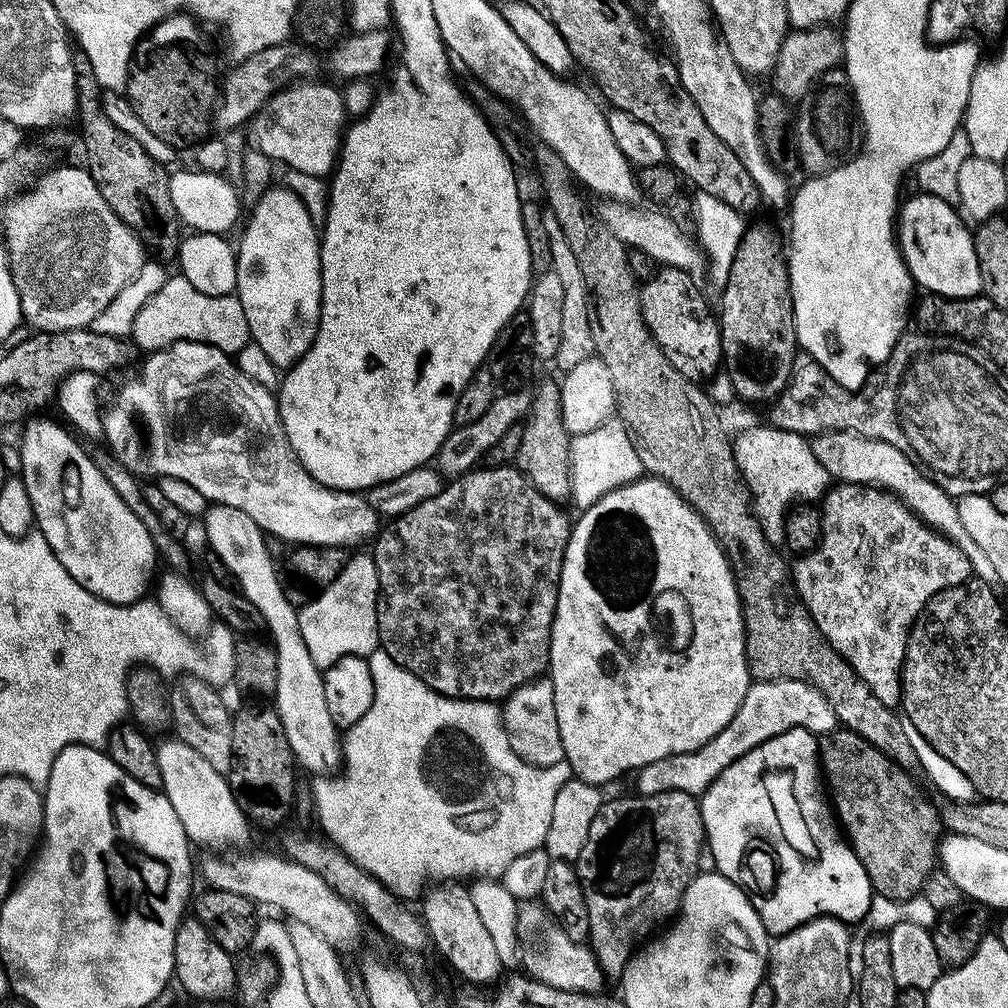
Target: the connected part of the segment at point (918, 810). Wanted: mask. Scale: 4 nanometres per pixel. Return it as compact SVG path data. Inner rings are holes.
M843 726L819 741L818 759L834 815L862 862L873 893L891 900L921 895L929 874L938 868L940 808L932 805L909 769L898 766L866 738Z

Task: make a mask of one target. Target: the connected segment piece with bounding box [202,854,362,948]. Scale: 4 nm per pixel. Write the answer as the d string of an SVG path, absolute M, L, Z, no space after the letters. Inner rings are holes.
M238 854L224 858L216 855L210 855L212 857L206 859L202 866L202 872L211 887L242 894L261 905L264 903L280 908L290 916L288 918L291 921L313 927L337 948L352 948L359 942L362 922L355 905L342 899L324 878L308 867L283 855Z

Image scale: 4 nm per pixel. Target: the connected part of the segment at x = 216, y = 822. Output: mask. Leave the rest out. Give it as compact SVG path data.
M171 738L157 745L156 753L159 770L162 772L162 791L174 806L178 820L191 843L202 844L216 850L220 842L224 844L242 844L250 836L251 823L243 808L236 800L227 777L214 769L210 762L193 747Z

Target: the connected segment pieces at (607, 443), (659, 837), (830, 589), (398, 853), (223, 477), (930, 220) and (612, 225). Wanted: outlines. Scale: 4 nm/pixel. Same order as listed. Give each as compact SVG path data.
M610 418L594 430L569 441L569 472L572 502L578 506L577 509L583 510L613 489L640 478L644 471L627 428L619 419Z
M685 792L631 795L620 796L617 800L605 799L601 803L598 814L594 814L594 822L590 822L586 846L582 846L582 854L574 862L590 914L587 943L609 981L619 981L628 961L657 931L655 928L679 913L684 892L700 872L700 850L706 844L704 819L697 797Z
M840 482L829 487L823 497L819 543L812 551L804 552L797 560L800 561L794 564L794 592L800 603L804 605L804 609L808 611L812 621L816 623L816 629L826 637L837 654L844 657L844 661L856 671L862 678L862 682L866 682L866 686L870 686L870 690L874 694L874 698L878 698L878 702L889 706L899 705L902 700L902 669L904 667L904 652L908 648L909 631L915 624L916 617L924 611L924 607L928 605L928 599L935 592L952 588L956 584L964 584L971 577L968 575L972 572L972 564L964 557L963 550L953 541L941 536L939 532L913 519L889 493L871 486Z
M377 650L367 657L368 669L372 675L372 681L374 682L374 702L370 706L370 710L361 718L358 723L353 724L351 728L347 729L342 736L342 773L344 776L337 775L335 778L324 778L320 785L313 790L312 794L316 798L316 810L320 814L320 824L324 827L323 832L337 847L343 849L344 853L351 858L355 864L358 864L365 868L368 873L374 878L378 878L387 886L387 888L401 898L409 898L408 896L419 897L422 892L420 888L420 876L424 880L432 880L428 882L460 882L465 878L463 876L471 877L475 874L480 878L500 878L503 877L506 866L510 866L510 862L514 862L514 858L520 857L522 854L530 854L530 850L535 848L544 847L544 839L546 838L546 830L550 830L550 813L554 810L554 794L558 794L558 790L562 790L562 786L567 780L573 779L574 773L567 763L555 764L554 766L546 766L545 768L539 768L533 764L528 764L524 759L517 754L512 748L512 741L508 735L508 731L504 729L502 723L502 712L499 707L491 700L464 700L464 699L452 699L448 696L440 695L435 690L430 689L413 673L408 672L402 666L396 665L393 658L381 650Z
M179 340L169 348L151 353L145 360L148 361L141 366L140 376L126 381L116 396L116 404L110 405L109 408L107 405L106 411L103 413L102 436L103 439L108 439L106 444L113 456L126 458L129 465L135 466L134 464L139 462L140 455L144 452L145 432L148 435L148 468L150 471L156 472L157 477L173 476L182 482L188 482L190 486L194 486L194 490L198 490L198 494L204 496L205 501L211 502L213 505L225 504L250 514L250 518L254 518L254 522L258 522L258 526L265 534L269 537L277 536L280 540L289 540L289 545L292 546L319 544L322 548L344 548L349 546L348 544L360 544L363 540L371 541L381 531L382 517L376 507L368 503L363 495L354 492L338 492L335 488L318 484L315 478L300 465L300 461L297 460L296 454L292 451L290 442L286 438L284 423L280 421L280 405L277 397L244 374L229 353L202 342Z
M915 195L899 205L894 221L900 253L904 255L913 281L919 287L921 284L925 293L937 296L966 298L981 295L978 254L974 250L972 232L967 228L969 225L962 219L961 213L953 205L942 202L942 198Z
M604 202L598 208L598 215L603 224L614 233L629 249L645 252L656 262L669 268L680 268L683 272L693 274L702 273L706 268L706 256L701 246L691 235L680 233L674 222L659 210L642 212L636 206L629 206L624 202Z

